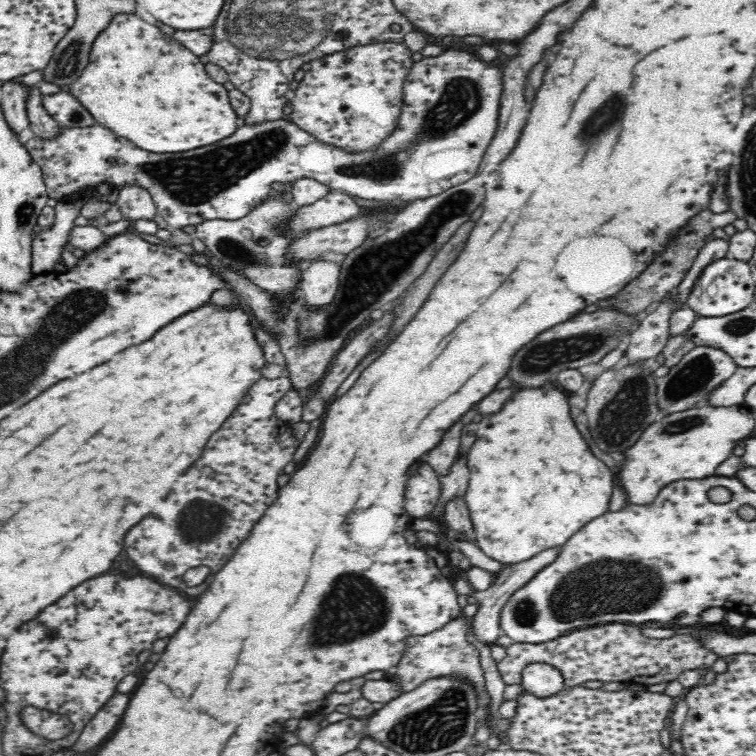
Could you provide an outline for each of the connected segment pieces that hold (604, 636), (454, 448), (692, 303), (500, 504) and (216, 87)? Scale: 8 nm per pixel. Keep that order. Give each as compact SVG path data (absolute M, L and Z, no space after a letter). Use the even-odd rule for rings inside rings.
M604 623L584 629L572 630L564 636L559 636L556 640L546 641L542 644L515 643L505 648L506 656L497 663L497 668L506 686L521 686L521 672L527 664L537 662L546 662L558 668L564 677L565 687L576 687L590 682L590 680L603 680L606 683L619 682L627 685L635 683L648 686L664 681L670 682L686 669L703 669L705 672L712 667L712 664L717 659L713 652L708 652L697 641L697 638L689 634L679 632L672 638L658 639L645 636L642 629L641 625L632 623Z
M458 419L458 422L451 424L450 428L444 432L440 444L426 453L426 461L437 473L442 473L442 475L449 473L449 466L460 452L462 428L464 428L464 424L461 419Z
M720 258L708 265L704 273L701 274L688 296L686 306L692 308L699 316L706 318L734 314L753 302L754 288L749 263Z
M552 387L516 391L498 414L478 424L478 436L467 452L470 476L463 500L476 533L475 544L484 554L505 566L524 562L543 550L564 545L592 519L604 514L616 486L616 476L604 461L600 462L580 432L574 428L568 412L568 400Z
M118 14L108 26L98 34L89 52L89 61L78 80L70 84L71 95L86 108L89 113L114 134L128 138L136 146L150 152L186 152L234 134L240 119L230 108L228 94L223 84L216 84L208 78L205 64L190 50L178 44L172 36L164 34L158 26L142 20L138 14ZM218 108L220 124L196 124L196 122L214 122L208 120Z

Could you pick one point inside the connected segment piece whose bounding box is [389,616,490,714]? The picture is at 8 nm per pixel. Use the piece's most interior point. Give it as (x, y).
(447, 651)

